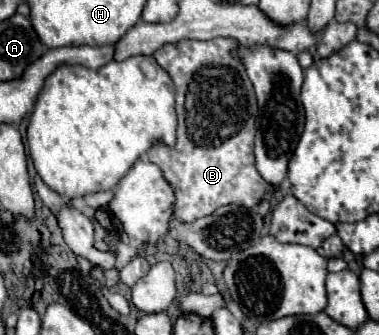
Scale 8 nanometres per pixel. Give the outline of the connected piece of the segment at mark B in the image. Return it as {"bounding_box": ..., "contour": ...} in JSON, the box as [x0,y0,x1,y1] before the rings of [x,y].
{"bounding_box":[147,37,269,223],"contour":[[[217,37],[215,41],[179,41],[179,43],[165,43],[163,47],[159,47],[155,51],[155,61],[171,75],[175,87],[177,87],[177,115],[179,115],[179,125],[177,125],[177,143],[175,147],[167,147],[165,143],[155,143],[149,151],[147,151],[147,159],[157,163],[165,177],[169,179],[169,183],[175,189],[177,201],[173,205],[173,219],[181,219],[183,223],[193,223],[205,215],[215,213],[215,209],[223,207],[223,205],[239,205],[245,209],[253,209],[259,205],[259,201],[263,199],[265,191],[269,189],[269,183],[265,183],[265,179],[259,175],[257,167],[255,167],[255,155],[253,155],[253,137],[255,137],[255,117],[257,117],[257,99],[255,99],[255,91],[253,85],[249,83],[249,77],[245,75],[245,67],[243,63],[239,63],[237,59],[231,57],[231,51],[237,47],[237,41],[233,39],[225,39],[225,37]]]}

